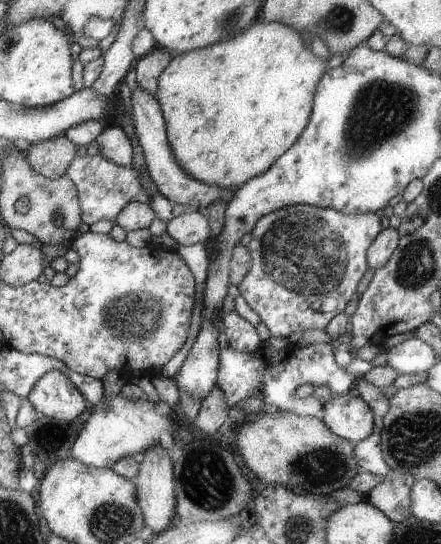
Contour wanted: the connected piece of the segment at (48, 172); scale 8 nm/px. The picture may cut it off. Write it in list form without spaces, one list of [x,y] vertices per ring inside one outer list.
[[[64,135],[36,143],[28,147],[28,165],[46,179],[62,179],[72,161],[78,157],[80,147],[76,147]]]

